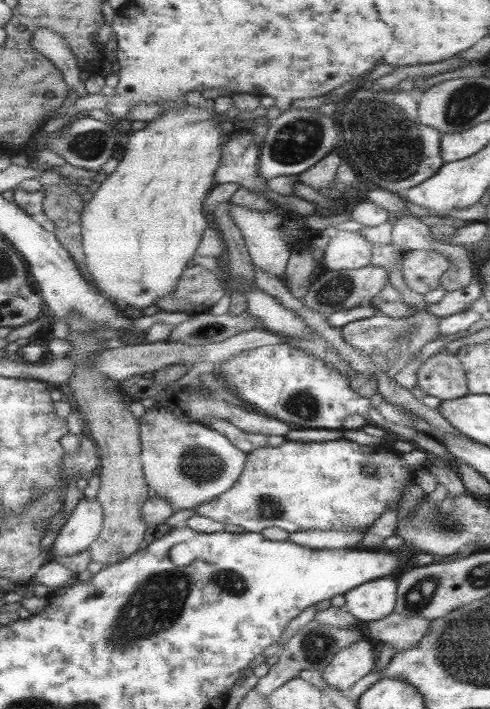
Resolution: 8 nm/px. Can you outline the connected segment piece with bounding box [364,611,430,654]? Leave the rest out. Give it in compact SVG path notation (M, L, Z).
M391 611L382 619L364 625L365 633L373 640L391 646L392 654L413 648L426 635L429 619L406 617Z

